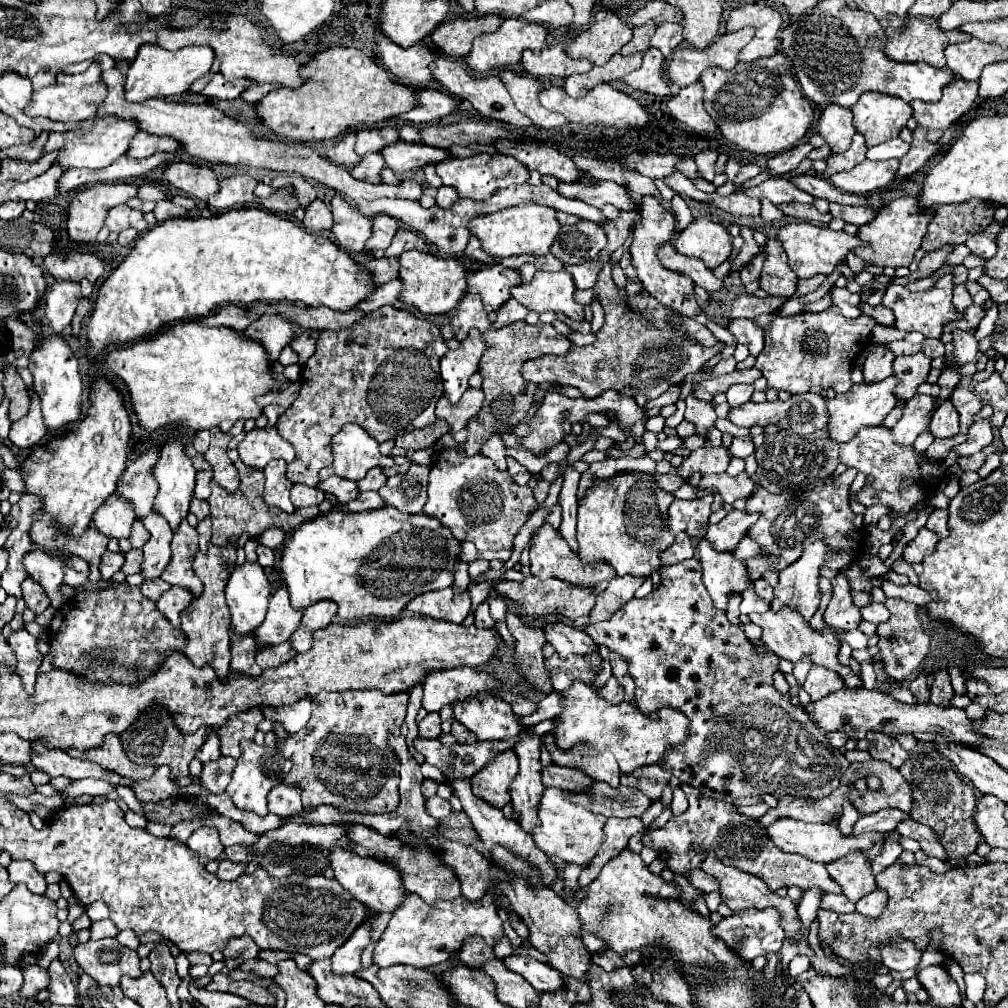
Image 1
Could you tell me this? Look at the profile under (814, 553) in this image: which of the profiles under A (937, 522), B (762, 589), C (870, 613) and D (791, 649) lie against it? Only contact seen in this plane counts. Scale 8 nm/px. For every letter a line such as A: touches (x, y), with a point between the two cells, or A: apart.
A: apart
B: touches (773, 595)
C: apart
D: touches (792, 610)

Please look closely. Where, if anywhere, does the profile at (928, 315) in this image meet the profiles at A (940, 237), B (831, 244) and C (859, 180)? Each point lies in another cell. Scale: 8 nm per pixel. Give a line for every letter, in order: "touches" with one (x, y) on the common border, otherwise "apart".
A: apart
B: apart
C: apart

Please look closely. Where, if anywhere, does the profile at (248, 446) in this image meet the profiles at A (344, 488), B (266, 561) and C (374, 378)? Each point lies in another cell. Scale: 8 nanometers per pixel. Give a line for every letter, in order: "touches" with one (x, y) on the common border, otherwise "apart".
A: apart
B: apart
C: touches (287, 441)

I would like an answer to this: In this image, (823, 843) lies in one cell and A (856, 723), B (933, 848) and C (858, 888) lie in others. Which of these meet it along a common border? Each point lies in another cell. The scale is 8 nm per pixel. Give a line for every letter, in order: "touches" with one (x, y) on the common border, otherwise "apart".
A: apart
B: apart
C: touches (850, 853)

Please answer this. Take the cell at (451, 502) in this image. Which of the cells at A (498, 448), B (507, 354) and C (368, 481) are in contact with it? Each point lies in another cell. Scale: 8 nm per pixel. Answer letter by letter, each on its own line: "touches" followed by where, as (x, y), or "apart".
A: touches (492, 462)
B: touches (466, 453)
C: apart

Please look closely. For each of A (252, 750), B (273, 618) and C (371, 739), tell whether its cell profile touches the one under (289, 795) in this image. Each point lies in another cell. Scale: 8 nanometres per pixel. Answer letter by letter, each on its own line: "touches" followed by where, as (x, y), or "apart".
A: touches (267, 796)
B: apart
C: touches (297, 787)

